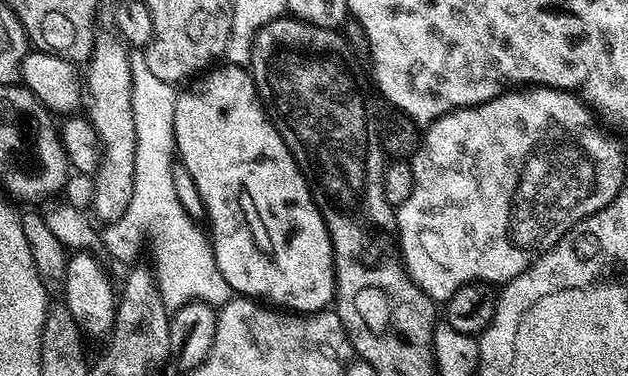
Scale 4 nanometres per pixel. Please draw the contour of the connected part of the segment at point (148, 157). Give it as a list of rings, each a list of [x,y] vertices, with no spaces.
[[[133,50],[129,53],[131,62],[131,108],[135,113],[135,190],[131,194],[131,203],[118,220],[106,223],[103,228],[103,248],[109,251],[117,260],[133,260],[137,256],[137,247],[141,240],[149,236],[149,248],[153,251],[152,263],[155,265],[157,285],[161,291],[161,297],[166,308],[176,310],[194,300],[201,300],[205,304],[220,306],[231,299],[231,289],[227,278],[219,270],[215,262],[213,246],[208,235],[201,233],[201,227],[193,221],[179,206],[179,198],[175,194],[175,182],[173,181],[173,166],[177,156],[177,139],[175,138],[175,102],[179,92],[174,85],[163,82],[147,66],[147,58],[144,51]]]

